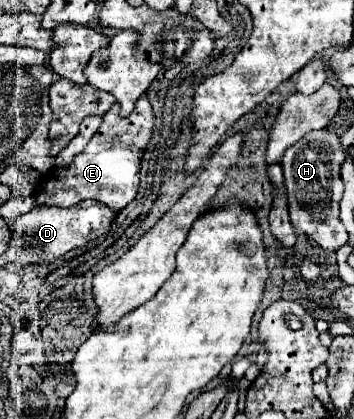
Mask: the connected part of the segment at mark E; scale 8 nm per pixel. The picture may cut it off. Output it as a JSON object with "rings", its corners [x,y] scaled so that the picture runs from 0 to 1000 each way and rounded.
{"rings":[[[407,224],[401,239],[384,243],[384,258],[362,282],[339,277],[333,243],[288,277],[288,301],[254,329],[249,348],[203,382],[203,391],[181,406],[141,406],[113,425],[102,449],[102,487],[136,492],[209,492],[243,473],[277,477],[311,492],[322,506],[339,506],[395,449],[395,391],[412,363],[412,348],[435,315],[435,267]]]}

